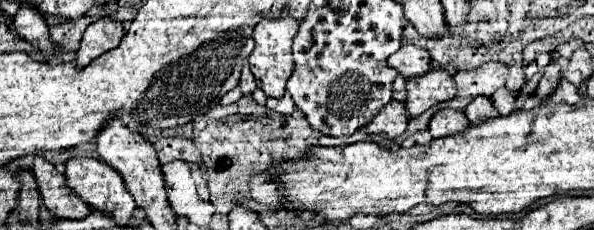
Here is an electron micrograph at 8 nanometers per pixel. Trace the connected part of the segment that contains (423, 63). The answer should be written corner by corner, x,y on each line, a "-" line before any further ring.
402,46
388,58
388,66
398,70
404,78
422,76
430,70
430,54
418,46

